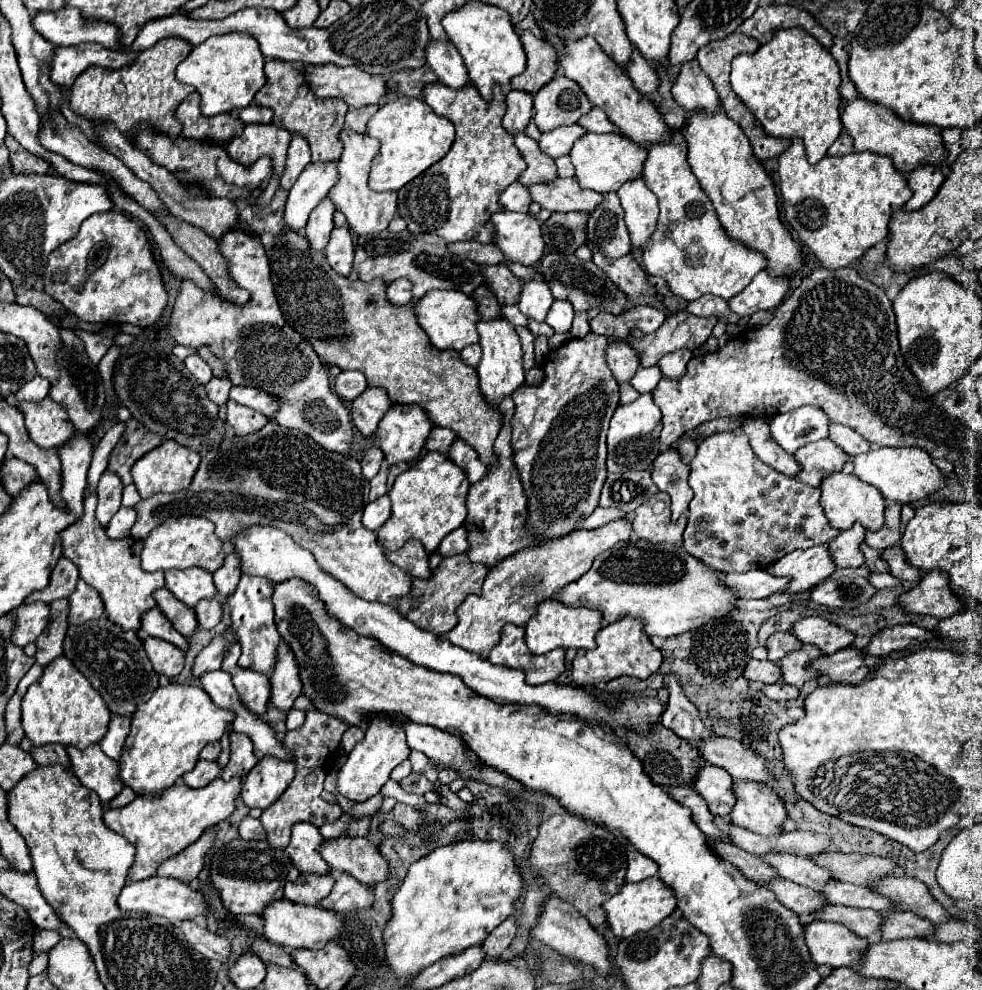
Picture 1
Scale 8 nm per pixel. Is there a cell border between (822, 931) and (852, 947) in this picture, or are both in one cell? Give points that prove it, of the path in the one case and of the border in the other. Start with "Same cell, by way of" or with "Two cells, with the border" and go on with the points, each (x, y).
Same cell, by way of (837, 940)

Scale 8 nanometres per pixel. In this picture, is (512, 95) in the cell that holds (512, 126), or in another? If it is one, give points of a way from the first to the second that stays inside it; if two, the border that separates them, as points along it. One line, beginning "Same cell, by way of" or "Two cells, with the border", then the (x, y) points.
Same cell, by way of (511, 126), (509, 115)

